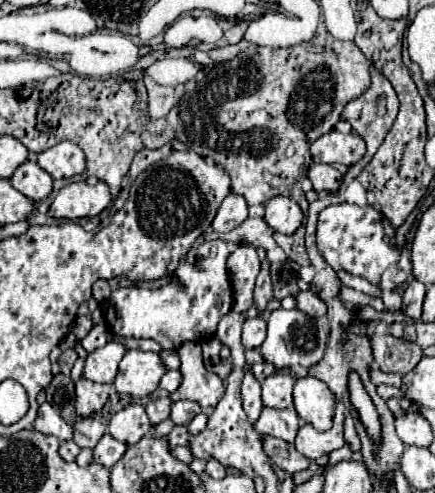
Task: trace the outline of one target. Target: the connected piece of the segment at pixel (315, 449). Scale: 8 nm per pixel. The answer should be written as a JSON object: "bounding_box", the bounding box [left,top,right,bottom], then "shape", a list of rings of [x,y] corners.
{"bounding_box":[295,403,346,461],"shape":[[[337,403],[335,407],[335,416],[333,419],[333,427],[325,433],[313,429],[311,425],[303,425],[297,433],[295,439],[295,447],[297,451],[301,451],[301,455],[305,455],[307,459],[315,461],[321,455],[327,455],[335,449],[341,449],[345,445],[344,438],[344,421],[346,416],[346,407],[343,403]]]}

